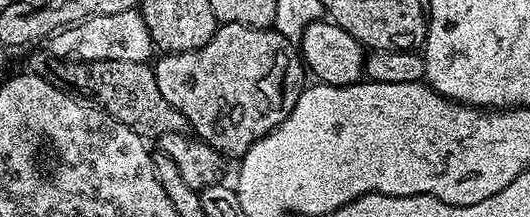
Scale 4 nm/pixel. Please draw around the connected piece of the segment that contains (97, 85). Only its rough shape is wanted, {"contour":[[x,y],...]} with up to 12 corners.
{"contour":[[64,61],[30,70],[147,141],[186,132],[150,62]]}

